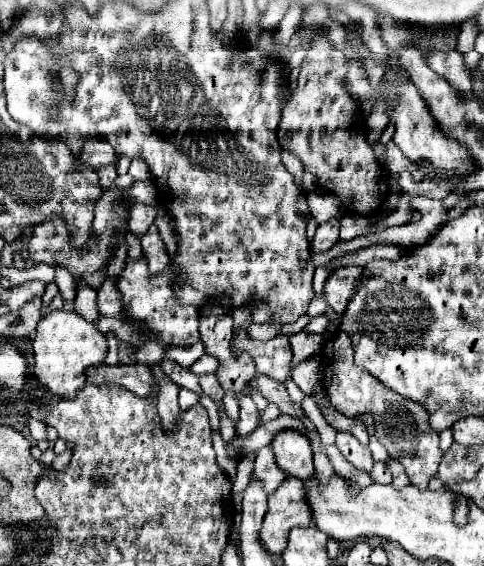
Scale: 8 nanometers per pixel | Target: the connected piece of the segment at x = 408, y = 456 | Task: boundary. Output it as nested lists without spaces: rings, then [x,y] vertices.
[[[341,330],[337,333],[326,341],[323,347],[324,388],[328,400],[344,416],[356,416],[356,412],[370,412],[374,418],[376,438],[384,444],[390,458],[396,458],[404,466],[410,484],[418,486],[420,490],[426,490],[430,478],[436,476],[438,462],[442,458],[442,452],[438,448],[438,434],[430,428],[426,410],[422,410],[422,406],[416,402],[400,398],[398,392],[374,380],[370,372],[356,368],[350,336]]]

